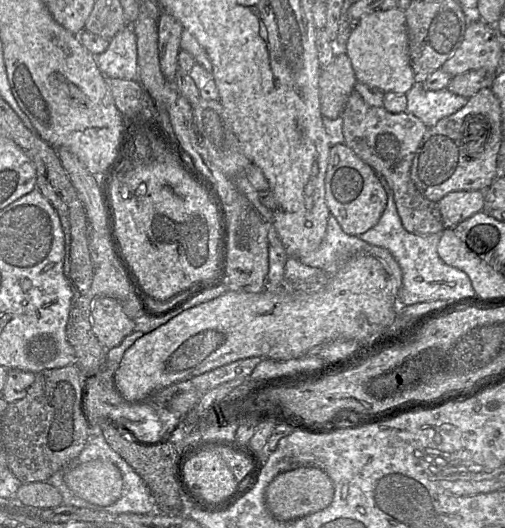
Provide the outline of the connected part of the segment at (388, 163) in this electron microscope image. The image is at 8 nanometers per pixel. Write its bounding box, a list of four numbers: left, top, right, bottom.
[342,90,444,235]

